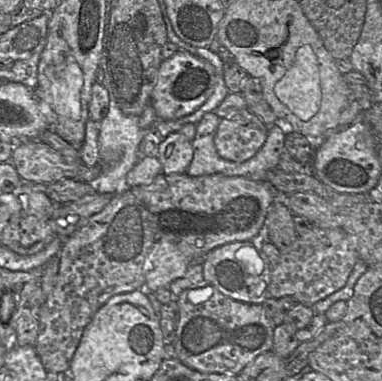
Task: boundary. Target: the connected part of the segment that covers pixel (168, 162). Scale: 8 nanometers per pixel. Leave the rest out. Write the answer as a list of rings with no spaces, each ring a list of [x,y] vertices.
[[[179,132],[166,136],[158,146],[158,159],[164,175],[186,172],[192,158],[192,143]]]

